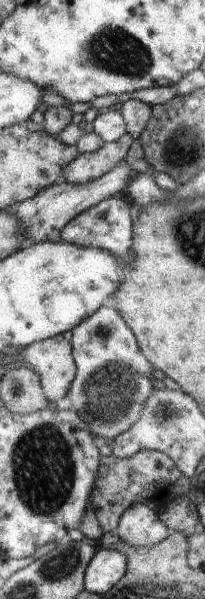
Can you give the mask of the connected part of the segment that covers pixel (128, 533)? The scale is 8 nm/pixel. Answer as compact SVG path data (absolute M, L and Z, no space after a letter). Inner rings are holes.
M146 503L129 506L119 520L117 532L123 543L137 547L154 547L171 534L167 525L161 518L156 518Z

